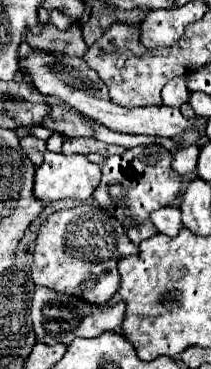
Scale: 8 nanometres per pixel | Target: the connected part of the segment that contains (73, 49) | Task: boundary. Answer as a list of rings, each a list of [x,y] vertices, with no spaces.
[[[45,24],[41,34],[27,34],[25,40],[33,50],[43,50],[51,54],[69,54],[69,56],[81,58],[87,52],[79,24],[73,24],[65,32],[57,30],[51,24]]]

